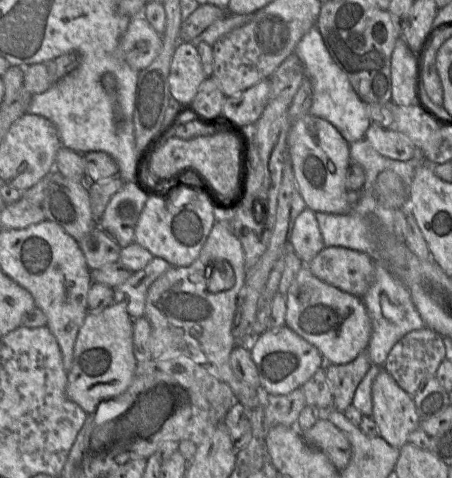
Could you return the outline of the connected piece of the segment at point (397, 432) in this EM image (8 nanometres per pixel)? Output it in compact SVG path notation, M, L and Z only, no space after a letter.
M382 368L372 384L372 418L379 436L389 445L400 449L408 436L420 425L413 397Z

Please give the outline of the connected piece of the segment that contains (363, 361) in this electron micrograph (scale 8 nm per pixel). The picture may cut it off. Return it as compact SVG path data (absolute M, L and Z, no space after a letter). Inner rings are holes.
M367 349L347 364L324 362L323 367L326 370L336 410L344 413L352 405L356 389L369 371L371 365Z

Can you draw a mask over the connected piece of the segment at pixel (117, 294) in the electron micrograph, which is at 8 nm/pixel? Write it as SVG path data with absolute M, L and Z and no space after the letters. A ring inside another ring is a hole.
M154 257L143 269L132 273L114 289L114 302L125 304L132 319L145 316L146 295L152 283L172 267L166 260Z

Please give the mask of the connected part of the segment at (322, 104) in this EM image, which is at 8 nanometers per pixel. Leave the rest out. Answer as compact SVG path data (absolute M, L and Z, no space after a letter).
M316 26L302 37L294 52L303 64L304 77L310 80L312 86L309 114L331 123L348 143L364 139L372 123L367 105L360 99L346 74L333 61Z

